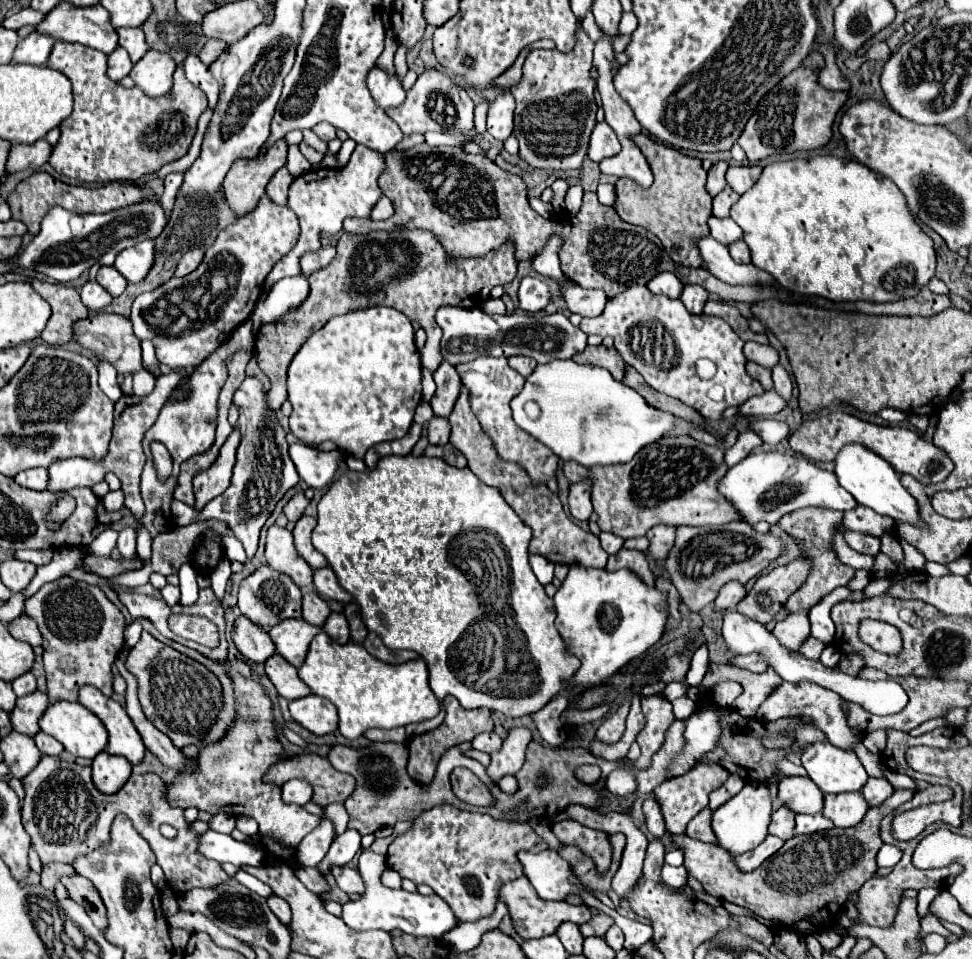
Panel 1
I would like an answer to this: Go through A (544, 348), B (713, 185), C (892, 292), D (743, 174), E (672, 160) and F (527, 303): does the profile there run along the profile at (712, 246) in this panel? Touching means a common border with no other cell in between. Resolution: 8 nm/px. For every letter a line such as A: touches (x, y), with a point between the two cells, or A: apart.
A: apart
B: apart
C: touches (764, 271)
D: apart
E: touches (697, 248)
F: apart

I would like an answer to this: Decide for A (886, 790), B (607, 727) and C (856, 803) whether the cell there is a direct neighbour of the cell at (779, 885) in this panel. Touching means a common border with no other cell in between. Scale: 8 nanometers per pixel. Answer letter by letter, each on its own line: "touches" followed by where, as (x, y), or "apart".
A: touches (884, 800)
B: apart
C: touches (853, 825)

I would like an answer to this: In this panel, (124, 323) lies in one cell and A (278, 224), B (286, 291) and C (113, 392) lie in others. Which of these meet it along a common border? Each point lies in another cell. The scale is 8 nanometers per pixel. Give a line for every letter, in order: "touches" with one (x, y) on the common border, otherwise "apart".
A: touches (133, 329)
B: apart
C: touches (109, 364)

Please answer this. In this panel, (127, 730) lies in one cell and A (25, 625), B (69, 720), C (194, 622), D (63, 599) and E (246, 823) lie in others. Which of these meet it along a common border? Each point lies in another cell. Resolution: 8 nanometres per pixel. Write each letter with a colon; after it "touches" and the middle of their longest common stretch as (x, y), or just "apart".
A: apart
B: touches (98, 719)
C: apart
D: touches (94, 687)
E: apart

